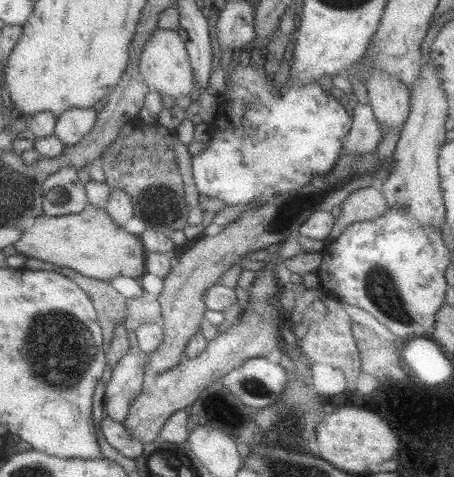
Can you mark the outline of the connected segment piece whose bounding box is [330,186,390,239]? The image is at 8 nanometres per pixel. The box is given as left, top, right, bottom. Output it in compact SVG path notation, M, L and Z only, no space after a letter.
M379 186L364 187L349 194L341 205L341 214L334 223L331 238L335 239L340 236L349 224L385 216L390 209L387 204Z

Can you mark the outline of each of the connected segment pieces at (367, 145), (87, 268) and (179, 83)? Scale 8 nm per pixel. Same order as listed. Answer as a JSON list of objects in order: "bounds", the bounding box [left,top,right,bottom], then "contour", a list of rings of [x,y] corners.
[{"bounds":[343,104,383,155],"contour":[[[360,104],[352,112],[350,133],[343,144],[343,150],[350,155],[366,155],[379,147],[383,135],[380,124],[369,104]]]},{"bounds":[13,203,146,281],"contour":[[[90,203],[79,214],[38,216],[32,226],[22,229],[20,240],[13,245],[26,257],[68,267],[103,281],[122,275],[140,279],[146,273],[145,248],[140,236],[125,231],[112,221],[105,208]]]},{"bounds":[139,27,196,100],"contour":[[[160,27],[152,32],[152,36],[148,38],[148,43],[144,44],[139,70],[143,80],[151,90],[174,100],[190,95],[196,87],[186,42],[182,40],[176,30]]]}]

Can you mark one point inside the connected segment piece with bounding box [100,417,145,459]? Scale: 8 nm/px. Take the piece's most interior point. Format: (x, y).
(116, 434)

